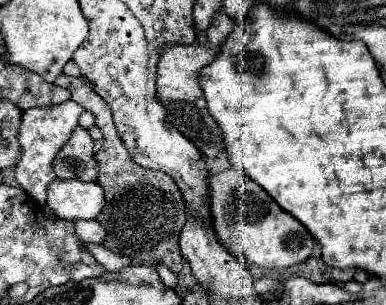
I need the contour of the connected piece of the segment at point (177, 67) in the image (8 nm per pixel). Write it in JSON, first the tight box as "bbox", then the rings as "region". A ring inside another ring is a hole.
{"bbox":[157,44,225,158],"region":[[[165,44],[161,48],[161,58],[157,64],[157,100],[167,108],[167,122],[175,126],[185,138],[189,138],[201,154],[207,158],[215,158],[219,152],[225,150],[221,140],[221,132],[213,118],[207,112],[203,92],[197,82],[197,72],[213,60],[215,52],[201,44]]]}

